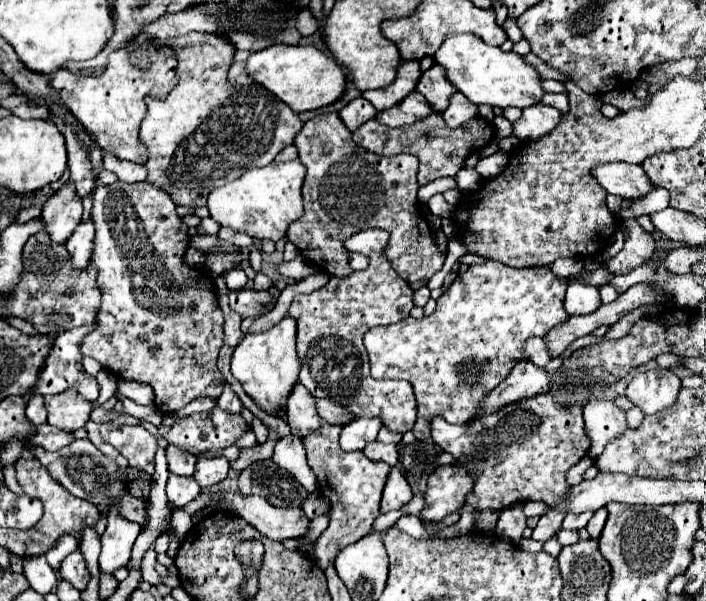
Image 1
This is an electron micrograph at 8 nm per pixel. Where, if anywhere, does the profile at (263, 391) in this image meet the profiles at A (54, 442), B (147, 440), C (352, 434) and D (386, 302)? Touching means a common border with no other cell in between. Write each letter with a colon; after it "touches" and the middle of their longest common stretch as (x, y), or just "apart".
A: apart
B: apart
C: apart
D: touches (295, 345)

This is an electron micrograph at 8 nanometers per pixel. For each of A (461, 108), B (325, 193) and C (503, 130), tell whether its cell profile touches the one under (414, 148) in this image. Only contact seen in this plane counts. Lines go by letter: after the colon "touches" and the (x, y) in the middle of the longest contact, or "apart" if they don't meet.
A: touches (459, 125)
B: touches (390, 155)
C: touches (494, 129)

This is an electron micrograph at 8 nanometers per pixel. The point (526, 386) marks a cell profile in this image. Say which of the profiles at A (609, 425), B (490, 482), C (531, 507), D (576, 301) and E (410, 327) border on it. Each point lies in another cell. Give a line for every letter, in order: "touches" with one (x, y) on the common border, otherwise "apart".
A: apart
B: touches (512, 402)
C: apart
D: apart
E: touches (498, 385)

